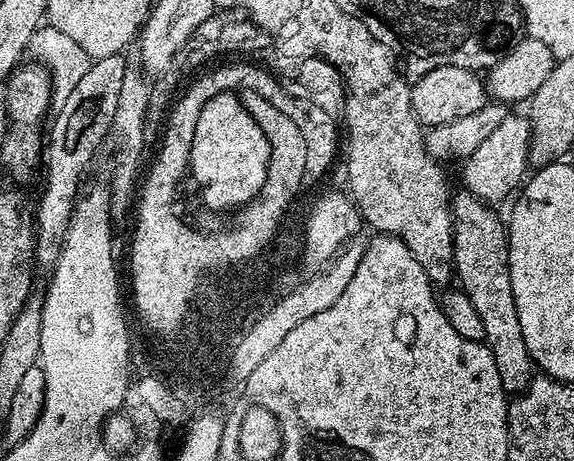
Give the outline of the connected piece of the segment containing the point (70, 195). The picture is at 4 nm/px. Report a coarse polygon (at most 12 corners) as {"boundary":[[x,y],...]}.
{"boundary":[[92,61],[47,132],[38,269],[60,262],[127,67]]}

